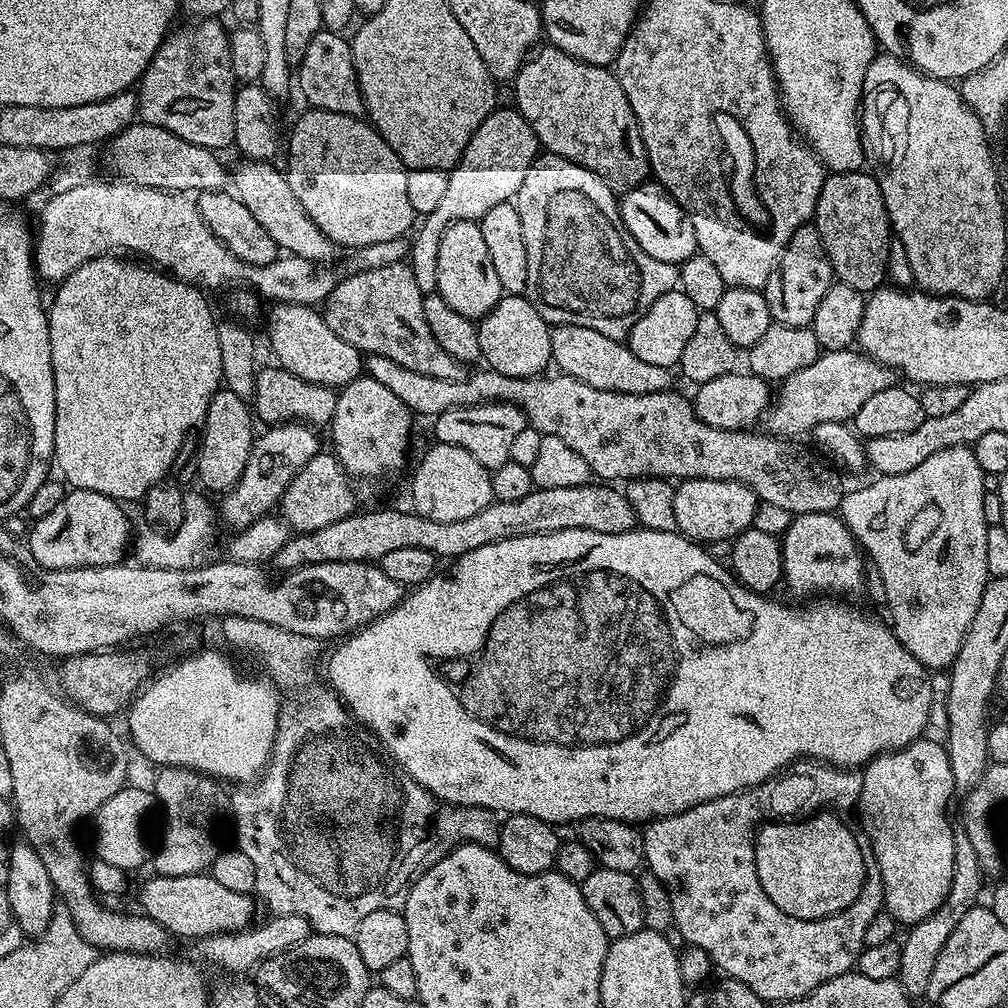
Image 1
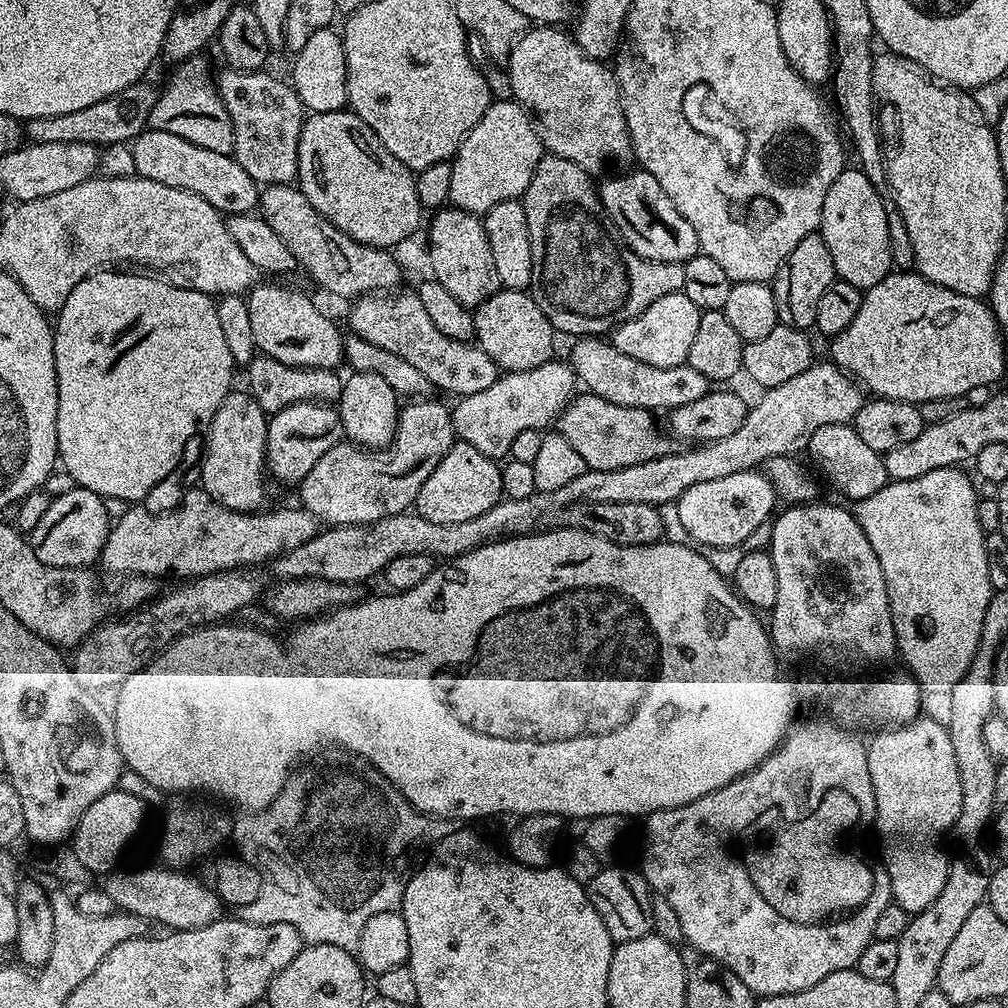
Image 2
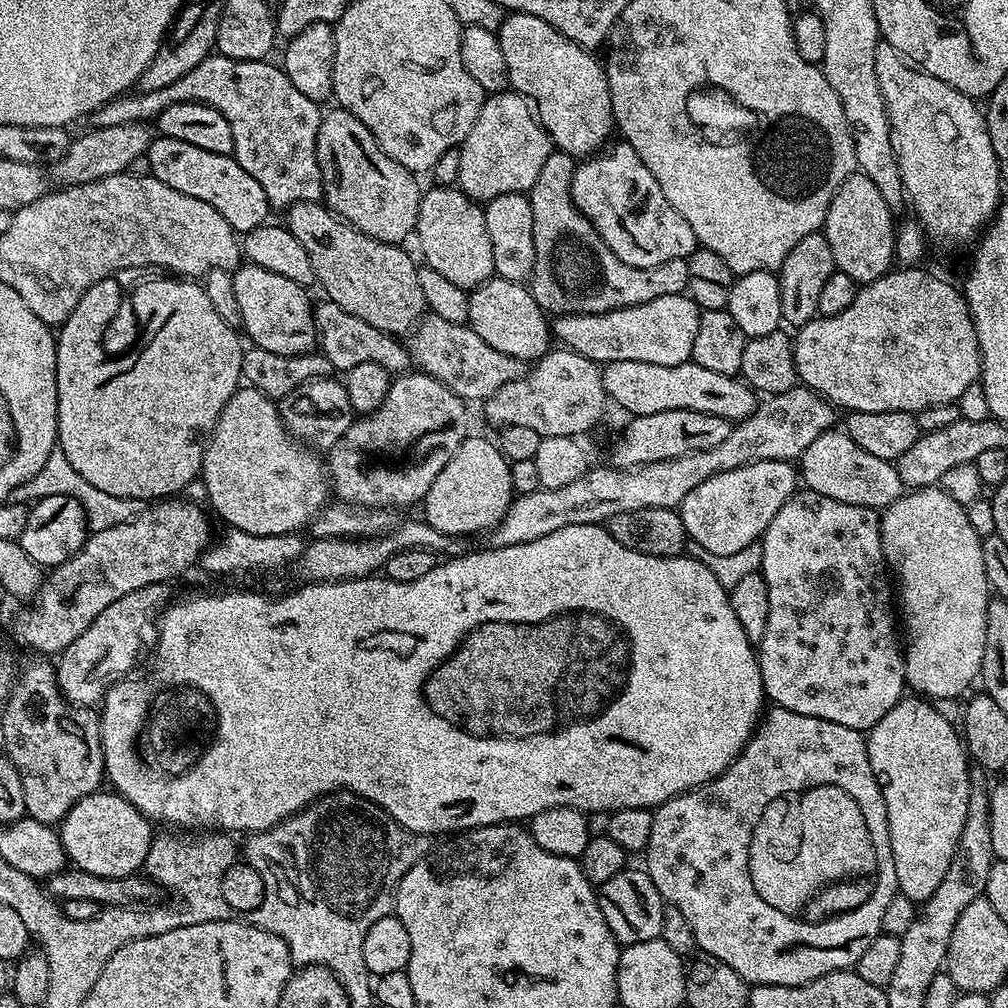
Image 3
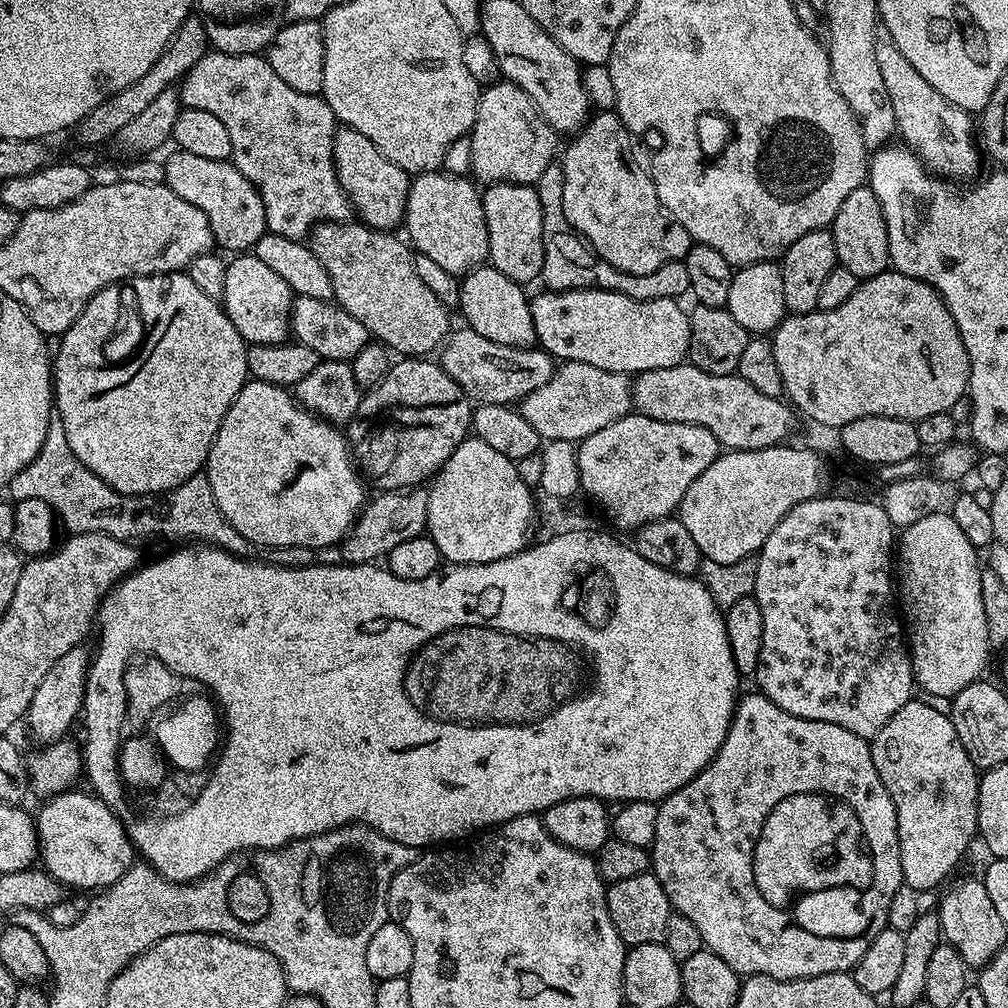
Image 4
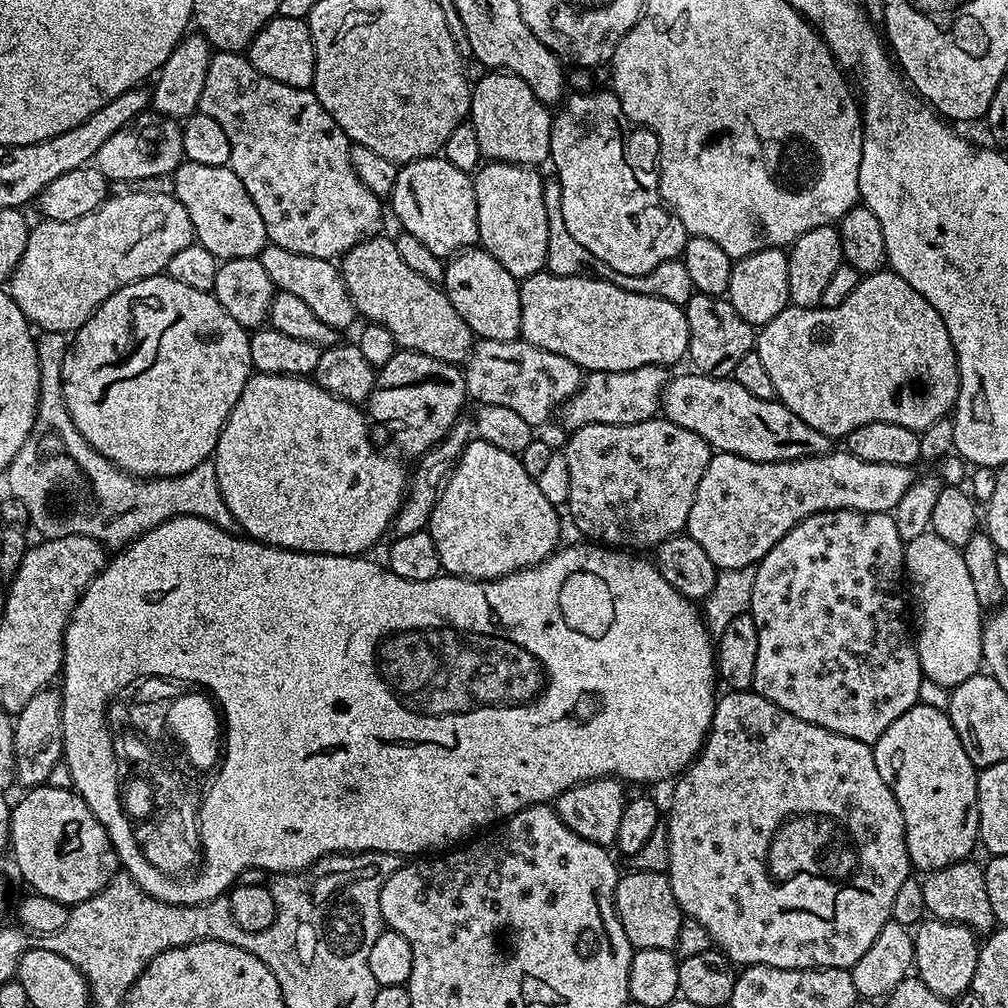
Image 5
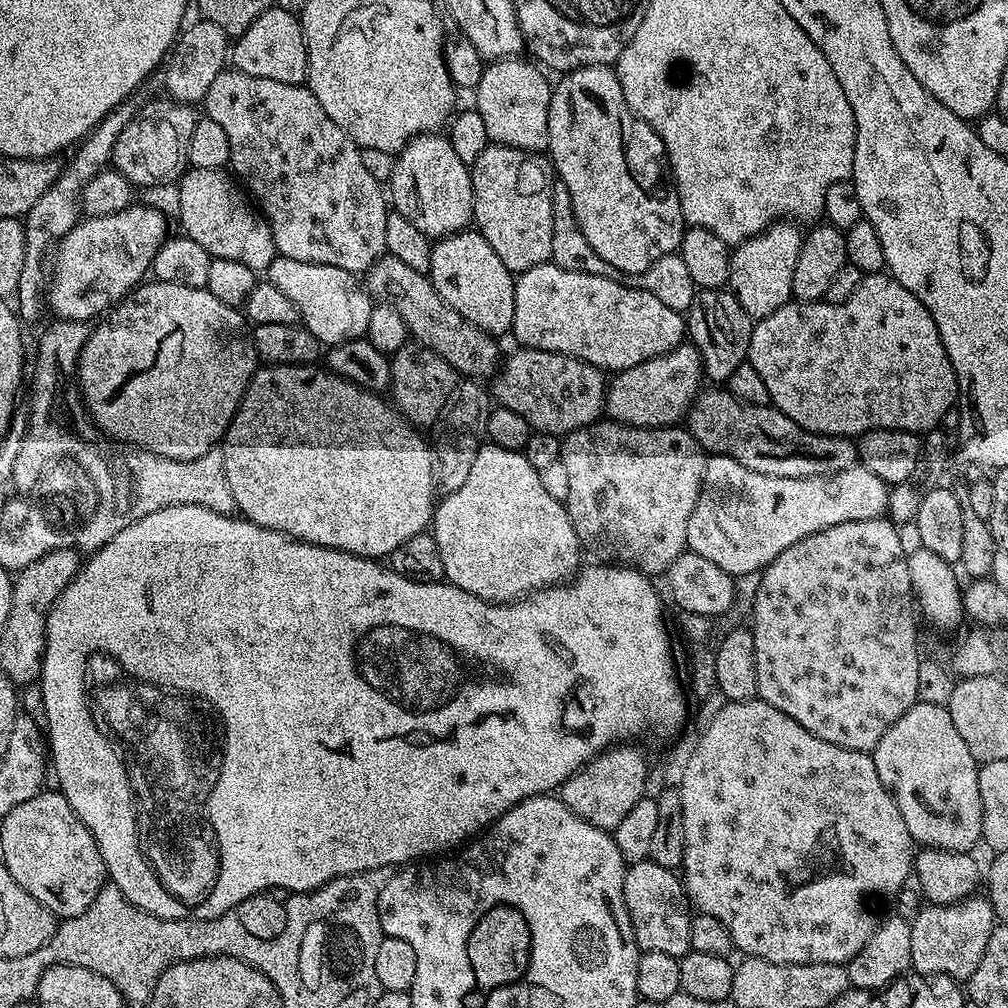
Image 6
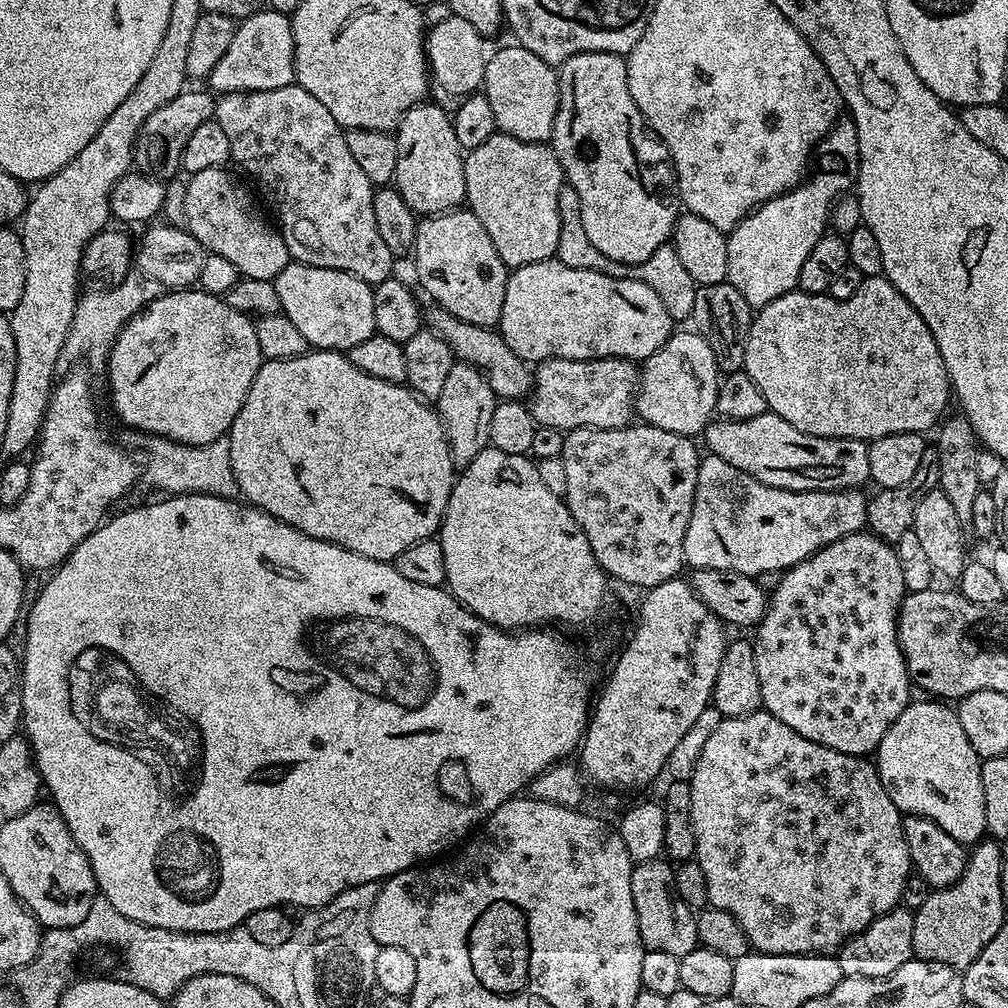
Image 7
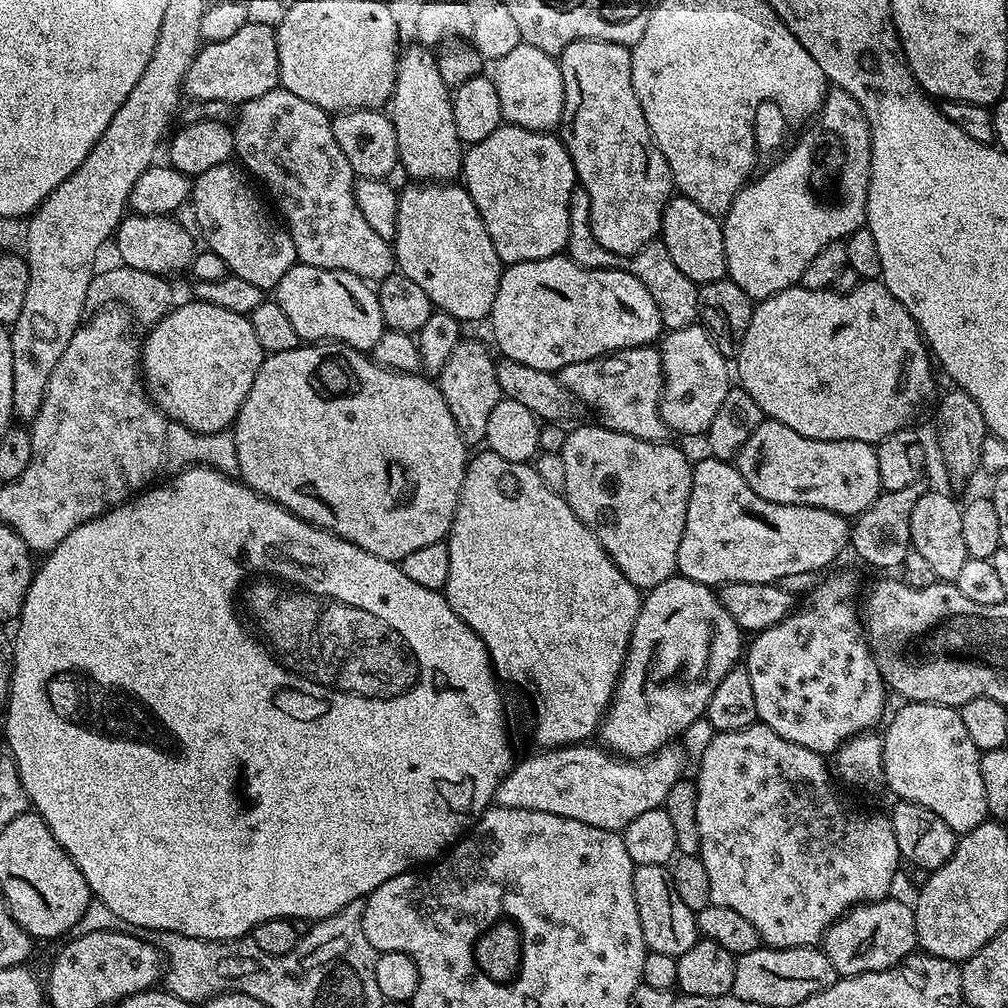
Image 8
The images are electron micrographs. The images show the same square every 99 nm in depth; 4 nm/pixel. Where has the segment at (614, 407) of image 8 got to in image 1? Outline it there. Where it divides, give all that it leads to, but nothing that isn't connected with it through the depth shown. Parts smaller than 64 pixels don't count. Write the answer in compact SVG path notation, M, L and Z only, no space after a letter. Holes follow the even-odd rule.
M407 263L382 266L378 270L354 272L337 283L336 289L329 294L322 308L325 322L342 338L342 342L350 342L361 354L381 356L398 362L406 370L418 370L418 374L426 374L430 378L446 378L447 380L463 380L466 375L465 365L459 360L450 358L438 342L434 342L434 334L430 334L430 326L426 326L424 298L418 290L418 282L414 282L414 274Z

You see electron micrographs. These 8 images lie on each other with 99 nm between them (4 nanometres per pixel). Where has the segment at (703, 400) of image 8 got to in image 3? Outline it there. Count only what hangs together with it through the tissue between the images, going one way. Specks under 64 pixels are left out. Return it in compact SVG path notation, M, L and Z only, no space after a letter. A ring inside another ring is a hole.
M556 346L549 350L546 355L543 356L541 360L535 361L527 369L526 375L522 378L518 378L514 382L508 382L506 386L502 386L502 390L498 390L494 395L491 396L489 400L483 401L482 408L484 412L488 415L488 420L495 426L503 426L509 428L510 426L530 426L530 430L534 430L539 436L574 436L577 438L583 437L583 432L588 432L600 419L604 416L604 404L609 403L609 398L604 392L604 374L601 365L597 364L594 360L588 360L582 354L572 351L570 348L563 346Z

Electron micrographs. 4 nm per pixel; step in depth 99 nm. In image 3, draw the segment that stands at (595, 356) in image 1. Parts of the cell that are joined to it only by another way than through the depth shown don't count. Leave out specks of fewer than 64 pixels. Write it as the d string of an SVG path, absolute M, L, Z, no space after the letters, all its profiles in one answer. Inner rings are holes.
M610 362L603 365L604 392L609 401L632 416L662 414L662 410L698 410L733 422L747 419L758 407L758 396L743 379L714 374L691 362L678 366L654 366L650 362Z

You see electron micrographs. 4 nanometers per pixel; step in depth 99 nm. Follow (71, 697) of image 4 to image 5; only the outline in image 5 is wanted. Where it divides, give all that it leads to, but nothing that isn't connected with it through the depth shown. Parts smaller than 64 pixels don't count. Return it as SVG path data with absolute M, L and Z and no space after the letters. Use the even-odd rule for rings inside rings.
M55 687L41 688L22 710L14 716L14 754L16 755L16 779L21 789L47 784L53 779L52 771L61 763L64 754L62 738L62 706L60 693Z

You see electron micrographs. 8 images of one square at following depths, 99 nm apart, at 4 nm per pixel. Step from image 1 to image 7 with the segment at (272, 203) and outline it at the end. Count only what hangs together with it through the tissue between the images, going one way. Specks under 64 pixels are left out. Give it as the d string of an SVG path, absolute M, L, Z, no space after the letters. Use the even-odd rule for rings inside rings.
M432 306L432 309L427 309L426 312L426 324L431 331L437 332L439 336L441 336L442 339L446 342L446 346L450 346L450 350L452 351L453 357L459 363L461 364L469 364L470 366L474 366L478 371L482 373L482 375L487 378L487 380L490 382L490 390L494 390L494 394L501 400L519 400L523 401L525 397L531 393L533 387L534 387L534 372L531 367L526 363L525 360L522 358L518 358L518 354L514 354L514 350L510 350L510 346L506 346L506 342L503 340L503 338L500 336L499 331L497 331L496 328L483 328L482 326L474 326L470 322L462 322L460 319L457 318L454 314L450 314L445 308L439 307L439 306Z

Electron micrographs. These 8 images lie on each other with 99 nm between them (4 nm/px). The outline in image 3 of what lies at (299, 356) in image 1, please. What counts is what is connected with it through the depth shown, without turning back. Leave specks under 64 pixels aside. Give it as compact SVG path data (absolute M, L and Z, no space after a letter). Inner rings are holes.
M245 263L232 273L234 295L238 298L240 307L240 322L245 337L252 339L251 343L262 350L270 350L270 354L286 354L301 356L303 352L313 351L317 347L316 327L314 326L313 301L308 301L309 289L298 282L290 282L290 278L282 278L282 274L274 274L257 264Z

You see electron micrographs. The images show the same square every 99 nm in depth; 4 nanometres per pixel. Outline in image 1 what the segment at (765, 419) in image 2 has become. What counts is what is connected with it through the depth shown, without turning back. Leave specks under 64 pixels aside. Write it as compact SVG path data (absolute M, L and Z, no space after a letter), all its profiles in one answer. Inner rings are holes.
M859 351L824 352L814 363L806 366L806 370L798 370L798 374L786 378L779 385L780 397L777 400L775 397L774 403L767 413L767 416L769 415L767 431L771 435L781 438L800 438L803 432L811 433L822 422L851 421L858 414L858 406L863 406L872 395L878 394L878 390L893 387L892 376L894 377L893 369Z

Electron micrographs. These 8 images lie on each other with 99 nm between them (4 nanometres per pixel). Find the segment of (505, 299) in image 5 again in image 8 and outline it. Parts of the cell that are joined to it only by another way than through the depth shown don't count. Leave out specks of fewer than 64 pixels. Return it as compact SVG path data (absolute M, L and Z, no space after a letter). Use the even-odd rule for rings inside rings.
M412 182L409 185L408 189L400 192L398 202L398 226L394 241L398 271L418 282L421 290L426 290L426 298L430 298L433 309L450 314L461 322L487 321L492 314L494 294L498 294L502 265L498 250L494 250L494 242L490 242L490 234L486 234L478 206L474 206L474 198L470 198L467 190L456 182Z

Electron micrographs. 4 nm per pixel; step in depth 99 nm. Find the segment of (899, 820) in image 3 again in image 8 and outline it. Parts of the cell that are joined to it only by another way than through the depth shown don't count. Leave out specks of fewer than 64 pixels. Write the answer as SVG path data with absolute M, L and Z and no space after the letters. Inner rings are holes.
M944 704L903 705L887 721L888 729L882 732L884 741L884 779L883 783L893 792L896 800L908 800L911 804L926 806L926 810L934 810L950 830L963 834L974 830L974 826L989 819L986 806L986 789L982 786L982 770L980 769L980 749L974 746L966 726L962 726L959 711L948 708Z

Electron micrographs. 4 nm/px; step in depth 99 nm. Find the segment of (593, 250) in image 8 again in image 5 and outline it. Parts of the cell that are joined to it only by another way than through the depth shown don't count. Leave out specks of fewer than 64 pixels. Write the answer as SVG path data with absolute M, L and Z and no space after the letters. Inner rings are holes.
M555 178L545 179L544 201L546 202L546 218L548 219L548 229L550 238L548 239L548 262L547 271L553 272L556 276L583 276L591 274L601 280L608 280L614 286L622 286L622 290L630 290L634 294L646 294L647 296L657 296L666 302L674 302L681 306L687 306L690 298L694 294L690 274L686 271L683 259L667 260L654 270L650 270L641 276L631 276L630 274L618 274L618 270L610 270L606 262L594 258L586 246L582 246L570 235L570 230L566 230L566 222L562 222L562 194L560 193L560 182Z

